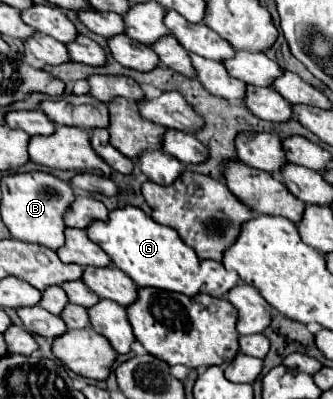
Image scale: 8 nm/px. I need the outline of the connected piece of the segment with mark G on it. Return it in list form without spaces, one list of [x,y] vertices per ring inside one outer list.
[[[137,206],[115,208],[109,212],[107,220],[91,220],[87,226],[87,236],[111,258],[111,264],[131,276],[139,288],[151,286],[169,292],[181,292],[185,296],[195,296],[201,292],[205,280],[201,276],[199,258],[193,248],[183,244],[173,228],[157,224]]]

